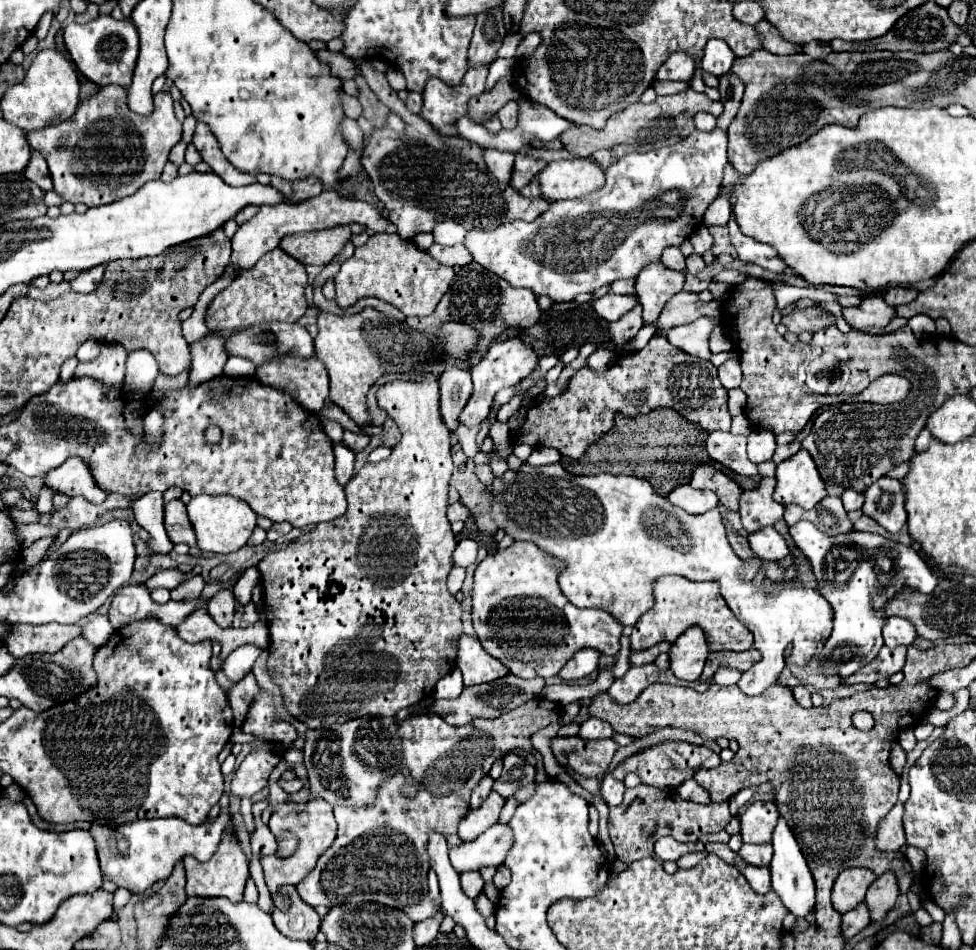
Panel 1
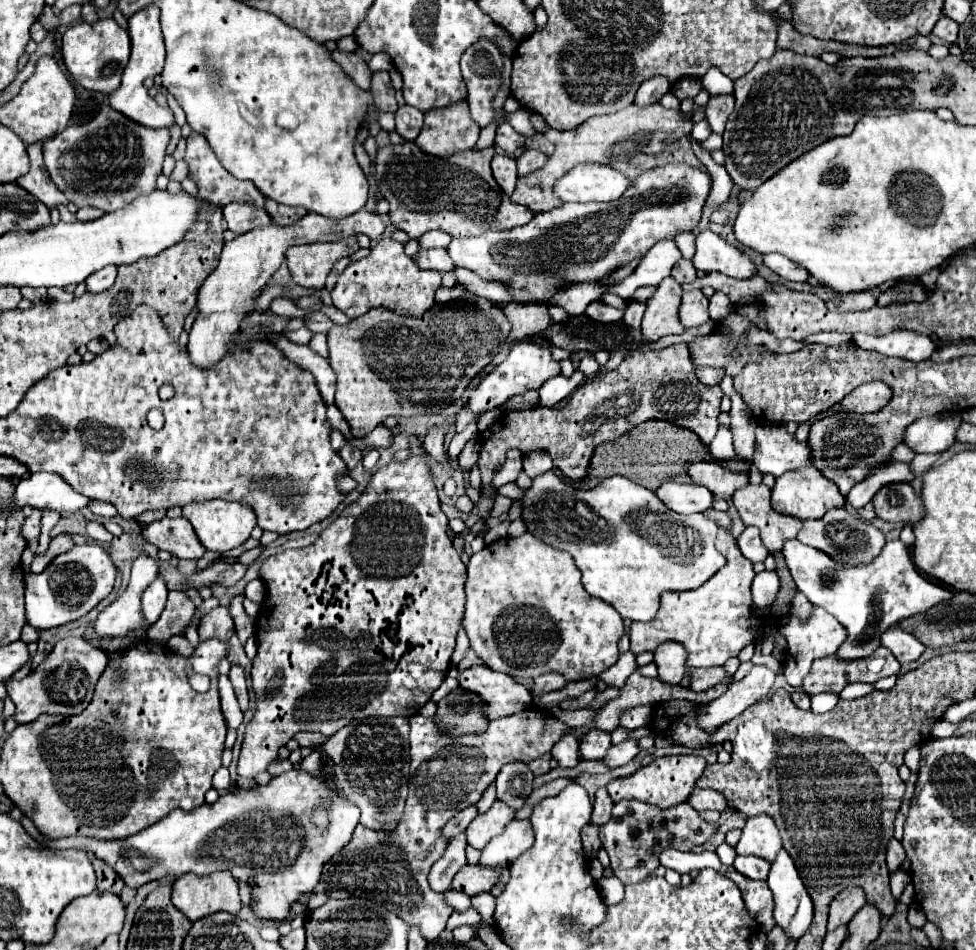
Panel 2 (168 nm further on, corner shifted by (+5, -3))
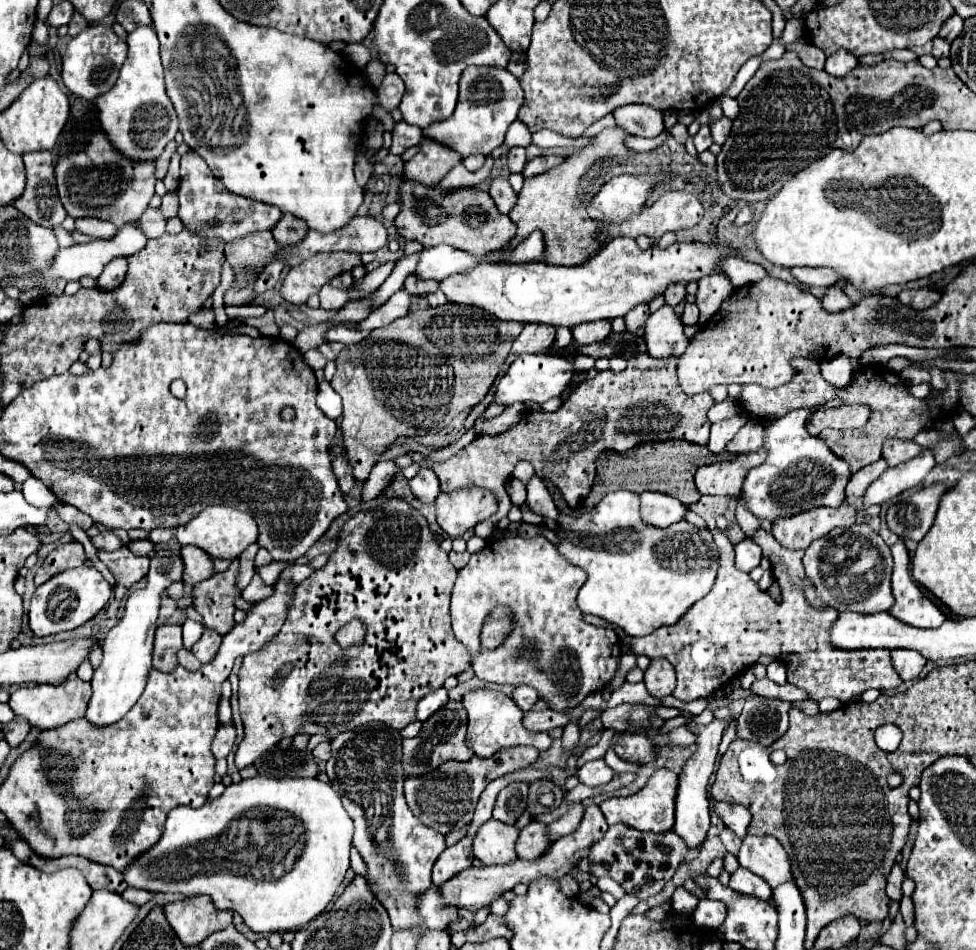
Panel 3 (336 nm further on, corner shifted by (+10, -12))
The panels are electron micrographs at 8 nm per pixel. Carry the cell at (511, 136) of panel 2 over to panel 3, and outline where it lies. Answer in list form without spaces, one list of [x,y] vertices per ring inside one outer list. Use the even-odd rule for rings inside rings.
[[[511,147],[507,155],[507,165],[511,173],[521,173],[525,167],[525,149],[523,147]]]

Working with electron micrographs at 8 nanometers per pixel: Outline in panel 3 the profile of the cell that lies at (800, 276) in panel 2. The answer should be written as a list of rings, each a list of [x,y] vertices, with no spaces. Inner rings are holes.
[[[793,267],[791,275],[803,287],[829,287],[837,283],[837,273],[829,269],[813,269],[813,267]]]

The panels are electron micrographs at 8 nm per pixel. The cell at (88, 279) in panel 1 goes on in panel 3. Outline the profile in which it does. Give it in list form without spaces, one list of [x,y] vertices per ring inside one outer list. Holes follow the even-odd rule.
[[[115,259],[103,269],[101,277],[97,277],[97,287],[99,289],[115,289],[125,279],[125,273],[127,273],[127,259]]]

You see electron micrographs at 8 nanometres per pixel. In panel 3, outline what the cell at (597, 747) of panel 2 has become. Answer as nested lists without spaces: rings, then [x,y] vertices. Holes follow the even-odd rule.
[[[595,759],[595,761],[587,761],[579,771],[577,777],[581,779],[583,785],[589,787],[597,787],[597,785],[605,785],[613,779],[613,769],[607,767],[607,763],[603,759]]]

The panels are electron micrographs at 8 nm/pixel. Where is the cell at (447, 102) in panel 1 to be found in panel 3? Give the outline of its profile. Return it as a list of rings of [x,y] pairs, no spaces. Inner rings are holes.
[[[425,137],[421,141],[419,153],[413,155],[405,163],[405,177],[413,181],[421,181],[425,185],[437,185],[457,163],[461,163],[461,155],[453,153],[453,149],[447,149],[439,141],[433,141]]]

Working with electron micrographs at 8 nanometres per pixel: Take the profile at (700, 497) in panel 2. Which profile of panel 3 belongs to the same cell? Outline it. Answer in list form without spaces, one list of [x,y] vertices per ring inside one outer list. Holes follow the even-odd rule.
[[[645,491],[641,493],[641,517],[655,527],[669,527],[677,521],[683,521],[687,513],[687,505],[683,505],[679,499]]]

